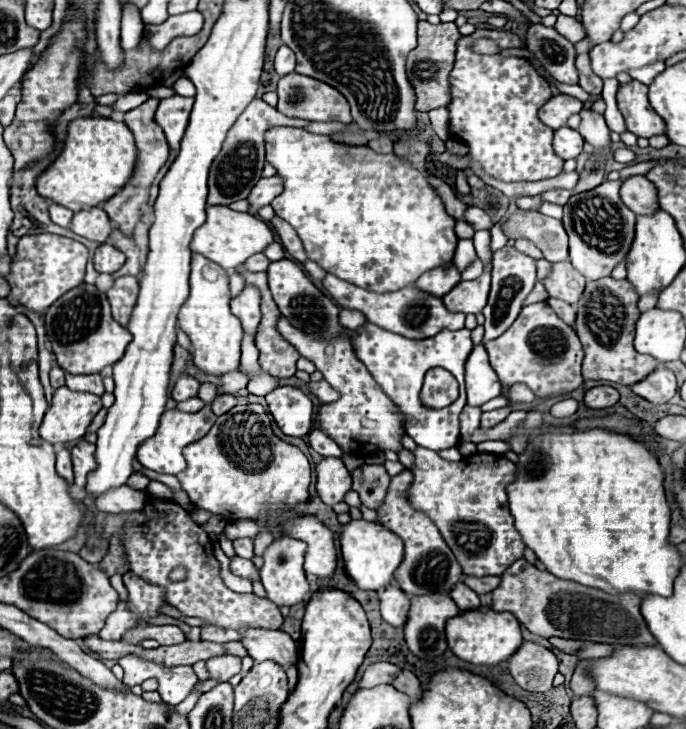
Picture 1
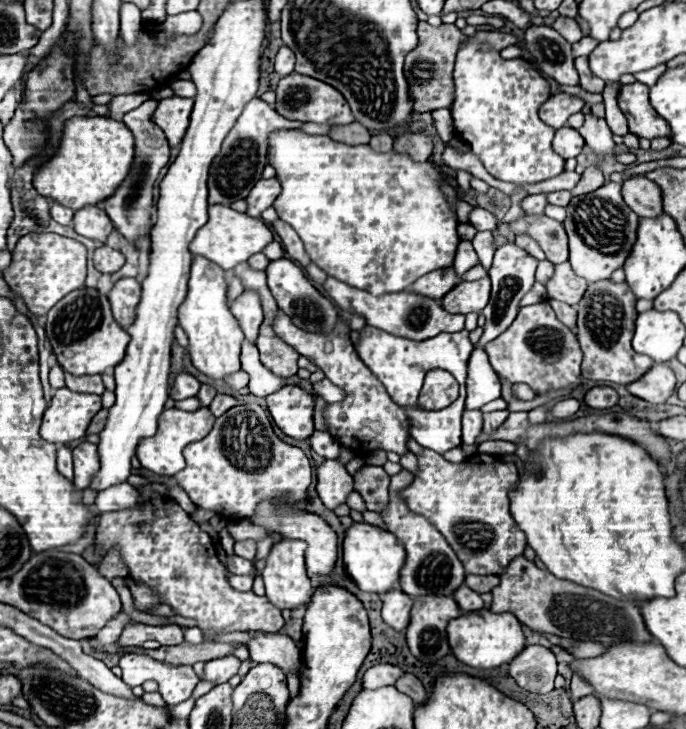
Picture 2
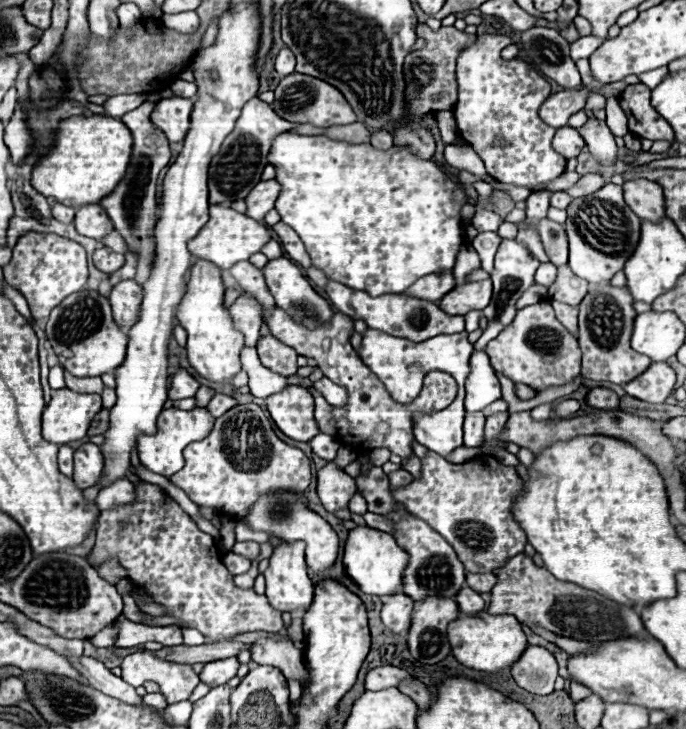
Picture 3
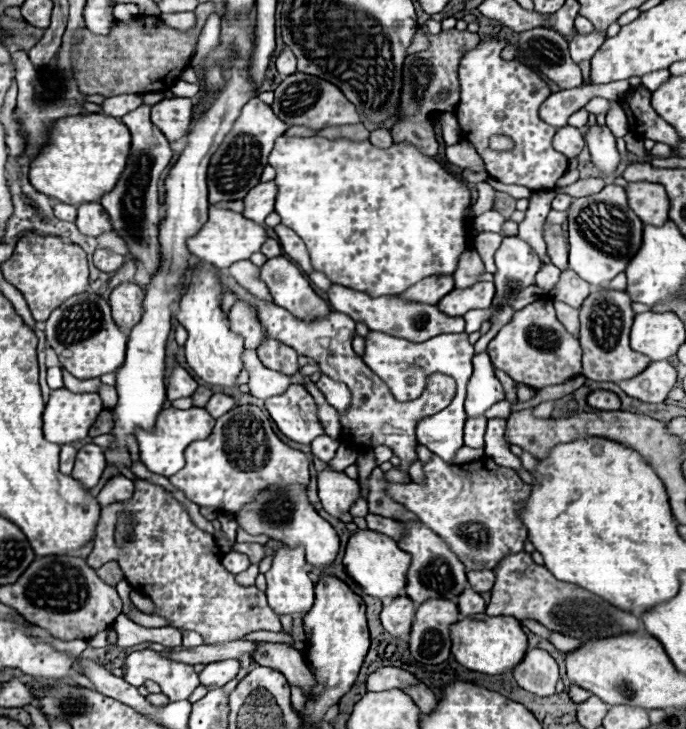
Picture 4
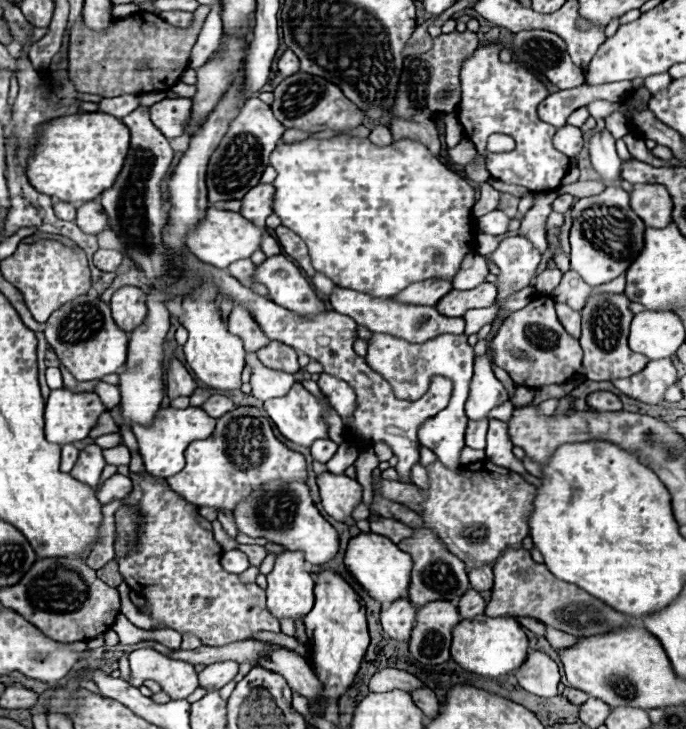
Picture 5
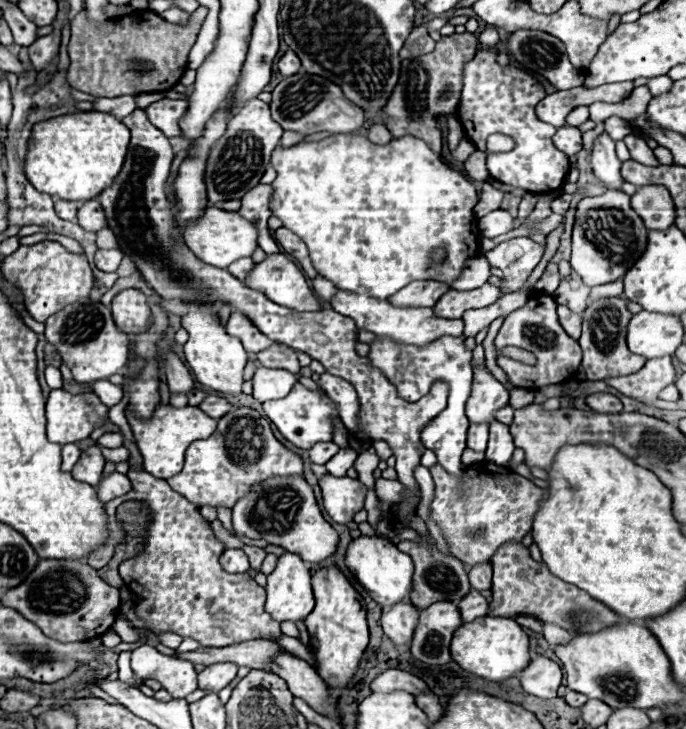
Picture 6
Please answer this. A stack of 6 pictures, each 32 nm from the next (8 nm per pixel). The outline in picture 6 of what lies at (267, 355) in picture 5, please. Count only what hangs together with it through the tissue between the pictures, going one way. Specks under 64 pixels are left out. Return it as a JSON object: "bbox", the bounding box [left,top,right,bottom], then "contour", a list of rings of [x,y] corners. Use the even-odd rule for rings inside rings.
{"bbox":[256,344,300,374],"contour":[[[272,344],[268,350],[260,350],[260,354],[256,354],[256,356],[262,362],[262,366],[266,366],[266,368],[280,368],[280,370],[288,370],[292,374],[300,372],[296,352],[284,344]]]}

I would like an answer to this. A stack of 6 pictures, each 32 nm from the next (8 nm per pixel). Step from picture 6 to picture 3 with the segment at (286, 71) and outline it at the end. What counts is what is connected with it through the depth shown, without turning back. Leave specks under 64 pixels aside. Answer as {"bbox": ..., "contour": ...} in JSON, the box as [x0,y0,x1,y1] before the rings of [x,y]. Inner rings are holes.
{"bbox":[276,48,296,76],"contour":[[[282,48],[280,54],[276,56],[276,72],[280,76],[288,76],[294,72],[294,66],[296,66],[296,58],[294,54],[288,50],[288,48]]]}

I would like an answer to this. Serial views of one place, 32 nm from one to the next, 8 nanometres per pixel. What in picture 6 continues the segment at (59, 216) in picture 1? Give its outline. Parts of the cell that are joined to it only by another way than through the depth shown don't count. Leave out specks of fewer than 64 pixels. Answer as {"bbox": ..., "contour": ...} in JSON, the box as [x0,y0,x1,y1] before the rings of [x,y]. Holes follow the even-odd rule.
{"bbox":[54,200,78,220],"contour":[[[56,200],[54,208],[56,208],[56,214],[62,220],[74,220],[76,218],[76,210],[78,210],[78,204],[76,202],[68,202],[68,200]]]}

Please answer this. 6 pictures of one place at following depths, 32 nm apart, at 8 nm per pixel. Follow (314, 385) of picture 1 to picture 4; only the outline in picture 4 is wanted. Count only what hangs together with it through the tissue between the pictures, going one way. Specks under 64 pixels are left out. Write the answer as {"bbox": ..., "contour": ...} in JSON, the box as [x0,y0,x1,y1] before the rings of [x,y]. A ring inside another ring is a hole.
{"bbox":[316,376,350,410],"contour":[[[322,376],[316,382],[316,388],[326,396],[328,404],[332,404],[336,410],[346,410],[350,406],[350,390],[344,384],[334,382],[328,376]]]}

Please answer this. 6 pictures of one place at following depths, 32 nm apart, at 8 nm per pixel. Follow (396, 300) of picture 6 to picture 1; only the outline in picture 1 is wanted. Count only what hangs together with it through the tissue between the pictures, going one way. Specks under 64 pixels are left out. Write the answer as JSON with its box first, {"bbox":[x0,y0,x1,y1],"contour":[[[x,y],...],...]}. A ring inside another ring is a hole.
{"bbox":[414,264,460,296],"contour":[[[452,264],[452,266],[436,266],[436,270],[428,270],[424,272],[416,282],[414,286],[428,292],[428,294],[434,294],[434,296],[444,296],[446,292],[450,292],[456,284],[460,282],[460,272],[458,268]]]}

